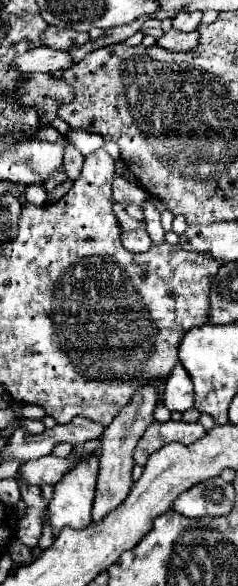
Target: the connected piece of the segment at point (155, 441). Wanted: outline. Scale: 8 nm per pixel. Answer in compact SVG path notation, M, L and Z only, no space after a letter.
M173 420L153 422L145 430L143 438L139 440L139 446L135 448L135 462L145 464L147 458L155 450L163 448L169 442L181 442L181 444L187 446L187 444L197 442L203 436L205 436L205 428L199 422L195 422L195 424L189 424L189 422L183 422L183 420L181 422L173 422Z

